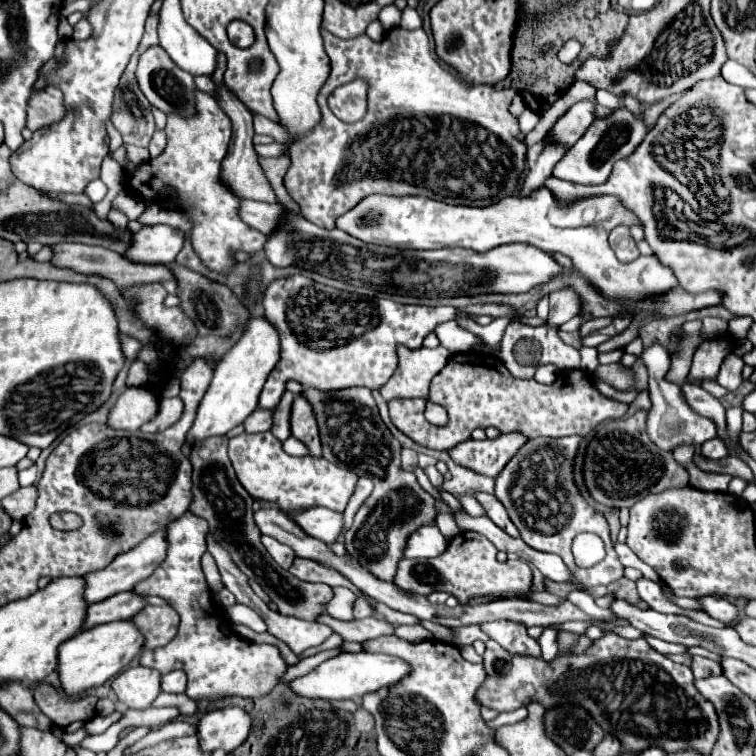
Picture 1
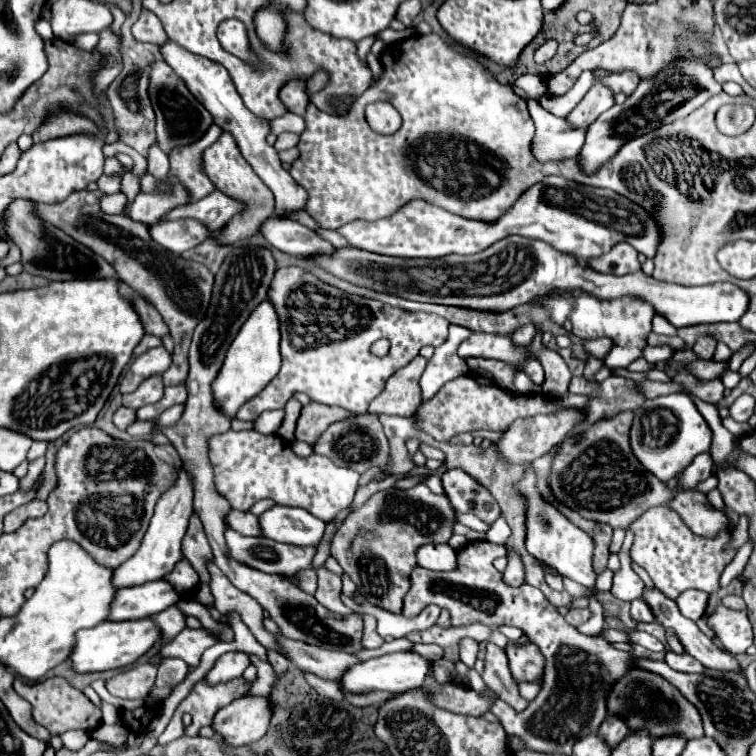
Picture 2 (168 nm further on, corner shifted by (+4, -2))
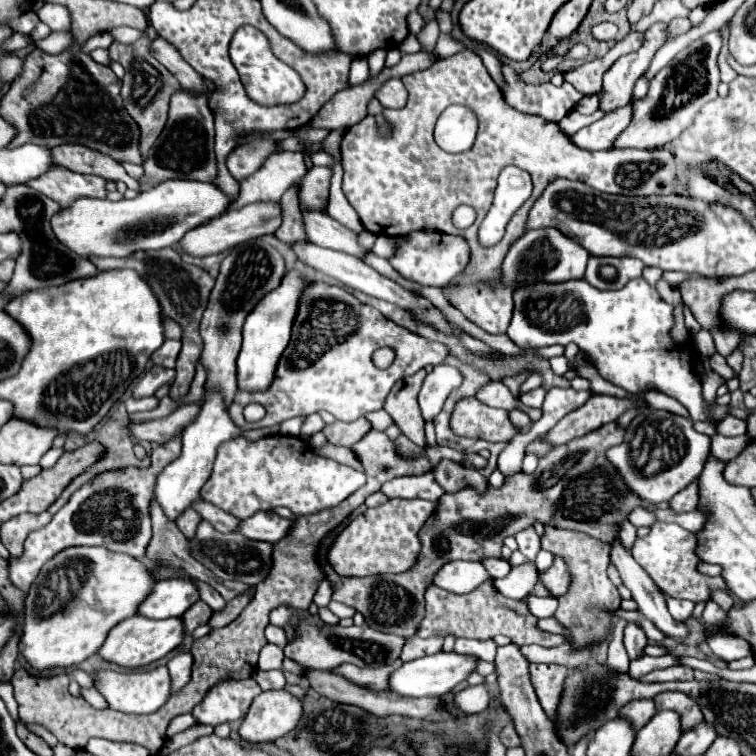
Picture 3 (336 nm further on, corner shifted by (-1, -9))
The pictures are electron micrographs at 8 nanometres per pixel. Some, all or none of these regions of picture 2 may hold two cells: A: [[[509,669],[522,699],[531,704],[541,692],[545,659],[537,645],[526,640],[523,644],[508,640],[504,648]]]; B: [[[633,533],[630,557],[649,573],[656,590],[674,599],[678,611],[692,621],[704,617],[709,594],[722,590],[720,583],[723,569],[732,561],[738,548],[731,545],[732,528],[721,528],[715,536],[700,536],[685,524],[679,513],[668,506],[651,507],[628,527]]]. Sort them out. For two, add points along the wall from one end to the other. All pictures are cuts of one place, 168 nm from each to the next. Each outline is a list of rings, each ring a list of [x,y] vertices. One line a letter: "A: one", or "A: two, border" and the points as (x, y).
A: two, border (542, 677), (535, 681), (518, 681), (515, 683)
B: two, border (708, 594), (698, 589), (687, 589), (674, 599)

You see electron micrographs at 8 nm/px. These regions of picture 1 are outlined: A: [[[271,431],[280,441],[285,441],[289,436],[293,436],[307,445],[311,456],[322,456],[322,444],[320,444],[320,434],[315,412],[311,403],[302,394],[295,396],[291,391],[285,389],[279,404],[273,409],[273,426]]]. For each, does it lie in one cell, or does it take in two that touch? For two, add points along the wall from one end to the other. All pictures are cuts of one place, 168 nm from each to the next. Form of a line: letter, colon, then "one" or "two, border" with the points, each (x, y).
A: two, border (296, 396), (292, 400), (289, 418), (292, 435)

